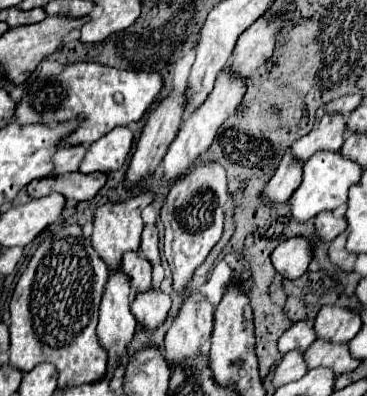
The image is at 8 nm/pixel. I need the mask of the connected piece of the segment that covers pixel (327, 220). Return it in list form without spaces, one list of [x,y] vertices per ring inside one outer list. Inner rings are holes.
[[[324,211],[316,217],[316,233],[322,241],[332,241],[336,235],[346,231],[346,219],[344,217],[334,217],[332,211]]]

